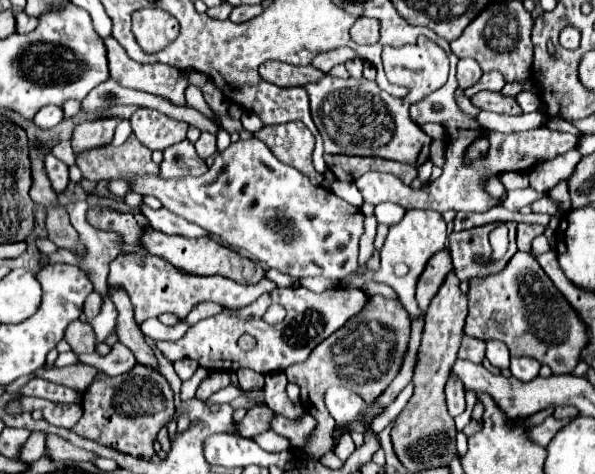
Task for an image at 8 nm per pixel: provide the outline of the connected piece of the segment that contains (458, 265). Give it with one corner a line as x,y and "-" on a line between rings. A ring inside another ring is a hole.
509,222
509,250
505,254
503,260
499,260
493,266
479,266
473,262
475,254
481,256
491,256
491,246
489,246
489,232
495,228
497,224
485,224
485,226
477,226
471,230
463,230
463,232
453,232
449,236
449,252
453,258
453,270
459,276
459,280
469,282
471,278
487,278
493,274
499,274
507,262
511,260
511,256
517,252
515,246
515,222

